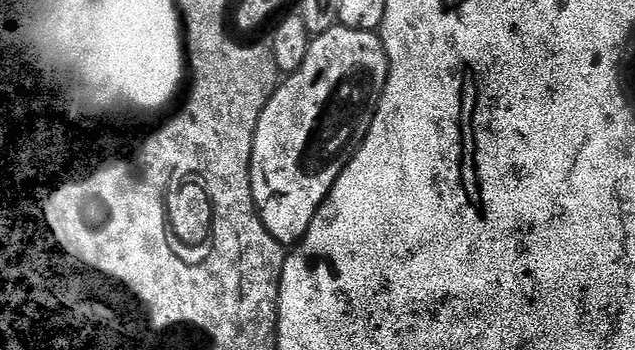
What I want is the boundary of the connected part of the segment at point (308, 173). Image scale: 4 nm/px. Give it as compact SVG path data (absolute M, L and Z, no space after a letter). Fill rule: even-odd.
M338 24L310 41L307 60L303 60L300 68L278 85L271 100L263 108L253 137L249 169L251 192L267 232L271 232L271 236L275 236L281 246L296 246L304 238L307 228L311 228L315 212L319 212L335 180L339 180L343 168L365 141L381 93L385 91L388 75L389 61L380 33Z

